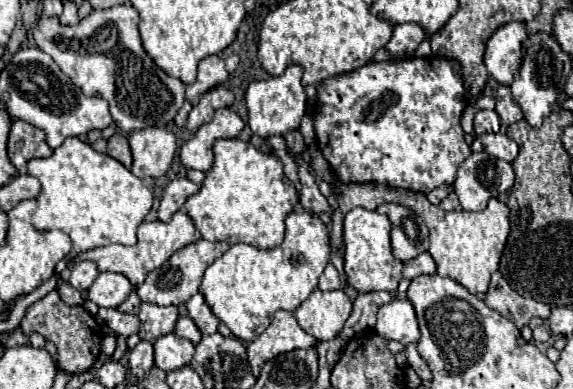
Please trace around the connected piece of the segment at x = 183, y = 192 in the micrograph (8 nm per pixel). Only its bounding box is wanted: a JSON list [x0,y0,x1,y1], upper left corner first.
[158,178,198,222]

